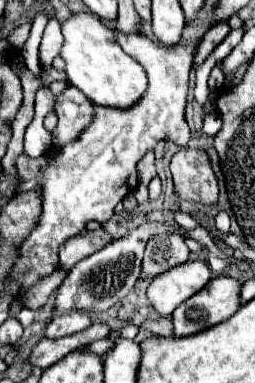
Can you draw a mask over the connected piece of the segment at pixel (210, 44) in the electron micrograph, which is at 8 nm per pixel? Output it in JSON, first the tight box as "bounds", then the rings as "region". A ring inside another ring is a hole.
{"bounds":[196,22,230,66],"region":[[[218,22],[218,24],[214,24],[214,26],[206,32],[206,36],[202,38],[202,42],[200,42],[200,46],[198,46],[196,66],[200,66],[200,64],[210,56],[210,52],[228,36],[228,32],[230,32],[228,22]]]}

